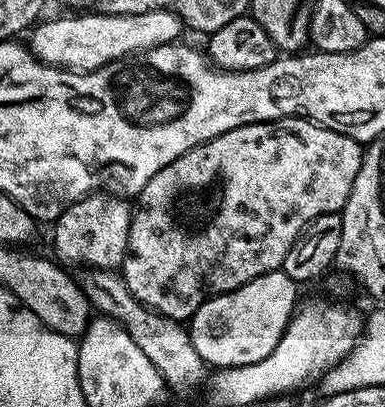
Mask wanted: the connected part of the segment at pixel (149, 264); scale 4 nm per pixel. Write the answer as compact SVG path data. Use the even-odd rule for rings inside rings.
M282 117L279 121L259 121L255 125L242 125L185 151L185 155L173 159L173 163L161 167L161 171L157 171L157 175L153 175L153 179L149 179L149 183L145 183L145 187L137 194L137 204L131 214L127 254L123 257L121 266L123 282L142 305L154 309L162 317L186 322L199 310L201 303L205 303L210 297L239 289L261 275L282 269L289 247L293 247L293 243L303 234L310 221L326 213L342 214L349 199L349 191L353 191L353 179L357 179L357 171L361 171L363 151L364 146L349 135L326 129L324 125L317 125L306 117Z

